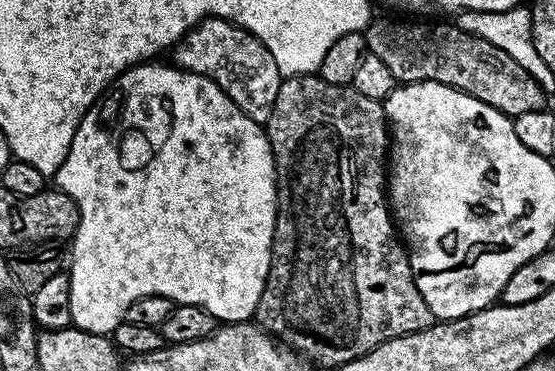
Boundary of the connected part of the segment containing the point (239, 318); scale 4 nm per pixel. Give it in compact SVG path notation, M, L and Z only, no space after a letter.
M144 62L142 64L134 64L132 68L125 69L119 75L116 83L112 84L98 100L95 101L93 107L87 111L81 118L81 122L77 126L77 130L73 134L73 142L69 146L69 154L65 158L65 162L61 162L61 166L53 177L54 183L57 182L58 191L69 194L73 198L73 202L77 202L79 207L79 225L75 231L73 239L70 241L71 260L69 256L69 275L71 285L69 286L69 310L71 311L72 325L86 332L92 332L98 336L107 336L114 333L115 327L124 323L127 319L127 311L129 306L133 306L133 302L137 302L146 296L164 296L170 300L174 300L176 304L192 304L193 306L201 306L205 310L209 310L209 314L213 314L216 321L219 322L247 322L255 315L255 307L261 298L261 290L265 290L265 282L269 274L269 266L271 265L271 243L273 242L273 234L275 233L275 210L277 207L277 197L275 195L275 159L273 158L273 150L269 146L269 138L267 137L264 125L260 121L249 118L249 114L245 114L233 102L233 98L229 98L229 94L225 94L225 90L221 90L221 86L217 86L217 82L213 82L209 78L205 78L196 72L190 72L184 68L176 68L174 63L159 64L160 62Z

